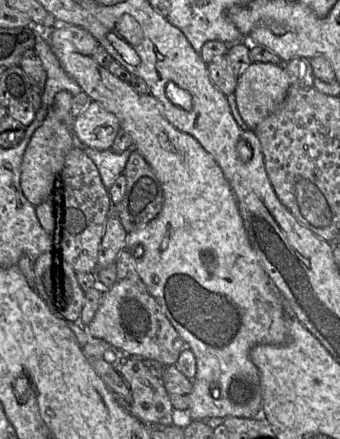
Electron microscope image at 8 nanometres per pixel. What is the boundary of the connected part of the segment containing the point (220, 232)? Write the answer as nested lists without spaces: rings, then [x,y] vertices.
[[[56,21],[52,29],[46,29],[46,35],[62,68],[92,100],[101,102],[118,117],[121,128],[130,134],[133,147],[149,163],[163,189],[161,212],[145,227],[127,233],[126,249],[133,255],[137,272],[149,294],[195,355],[197,371],[193,379],[190,405],[185,411],[186,419],[206,421],[212,417],[229,416],[255,418],[262,410],[262,395],[260,374],[250,358],[250,351],[259,344],[286,344],[288,329],[283,297],[251,247],[231,186],[220,166],[201,144],[193,136],[176,129],[166,119],[158,99],[151,94],[140,93],[130,82],[101,66],[92,55],[80,53],[71,41],[63,39],[59,23]]]

